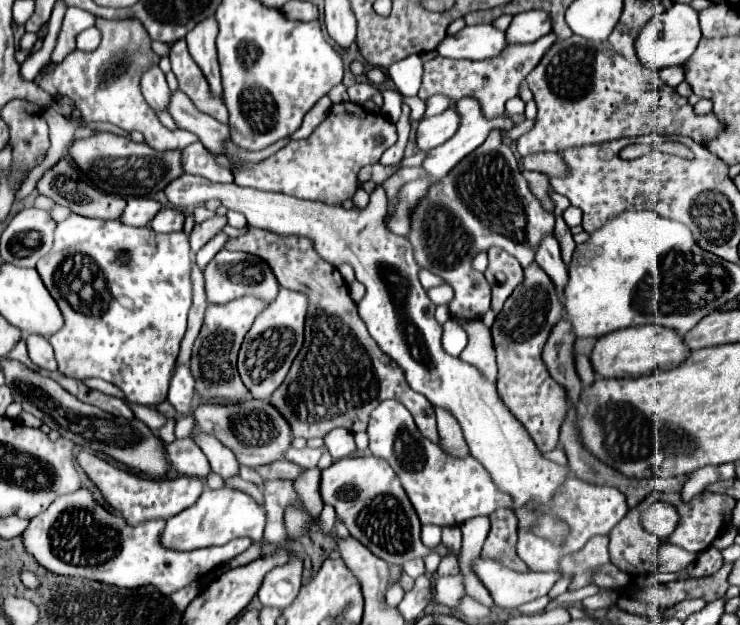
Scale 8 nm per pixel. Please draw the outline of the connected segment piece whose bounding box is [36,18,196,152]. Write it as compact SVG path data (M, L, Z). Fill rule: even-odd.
M96 18L94 24L102 32L102 42L92 52L72 50L52 74L44 78L36 78L38 86L42 86L48 94L66 94L76 102L76 108L82 114L82 120L86 122L110 122L116 124L128 132L138 130L144 134L146 144L154 150L166 152L166 150L184 150L184 146L190 146L196 142L196 136L186 130L168 130L160 124L158 116L152 114L152 108L144 102L144 96L140 94L140 74L152 66L152 62L158 62L158 54L154 54L150 46L150 36L136 22L134 18L128 20L106 20Z

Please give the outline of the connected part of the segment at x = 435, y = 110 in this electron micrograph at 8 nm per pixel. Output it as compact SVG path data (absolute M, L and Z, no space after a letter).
M432 96L432 98L426 102L426 112L424 112L422 120L444 112L448 106L450 106L450 100L448 100L448 98L444 98L444 96Z

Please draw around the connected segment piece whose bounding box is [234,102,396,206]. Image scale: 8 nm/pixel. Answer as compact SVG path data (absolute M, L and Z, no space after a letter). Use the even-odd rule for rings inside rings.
M340 102L332 106L328 118L308 136L308 140L294 140L258 164L242 164L234 174L234 184L340 206L354 196L360 168L376 164L382 152L394 142L396 126L388 118L368 112L354 102ZM378 136L382 138L380 142Z

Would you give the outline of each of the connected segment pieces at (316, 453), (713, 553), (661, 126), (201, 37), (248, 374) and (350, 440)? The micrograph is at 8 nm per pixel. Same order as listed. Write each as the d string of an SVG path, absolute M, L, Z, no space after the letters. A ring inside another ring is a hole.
M288 448L288 454L284 454L284 460L296 462L298 466L304 466L304 468L316 468L322 452L324 452L322 448L316 448L316 450L310 450L310 448L304 448L304 450Z
M710 546L708 550L700 552L694 568L692 568L686 576L682 576L682 580L684 580L684 578L702 578L714 574L714 572L722 566L720 560L722 560L722 558L720 558L720 550L716 550L714 546Z
M580 36L556 40L538 62L538 66L526 76L526 82L538 104L538 116L536 126L520 136L516 142L520 156L536 152L560 152L572 146L610 142L622 136L642 134L682 134L690 136L698 144L706 144L722 128L722 124L712 114L696 116L688 100L682 98L672 86L664 84L654 72L642 66L641 62L631 63L624 56L620 56L608 42L594 42Z
M206 18L204 22L196 24L188 34L186 34L186 44L188 50L192 54L192 58L196 60L196 64L200 66L200 70L204 72L210 90L216 96L222 96L222 84L220 84L220 68L218 68L218 58L216 58L216 34L218 34L218 26L216 26L216 18Z
M280 288L276 300L270 302L256 316L256 322L244 336L240 356L238 356L238 372L254 398L260 400L270 398L272 392L282 384L284 376L288 374L288 368L304 342L306 308L308 308L308 298L304 294Z
M336 428L336 430L328 432L326 438L324 438L324 444L330 450L330 454L332 454L334 460L340 460L340 458L356 454L354 436L352 436L352 432L348 432L344 428Z

